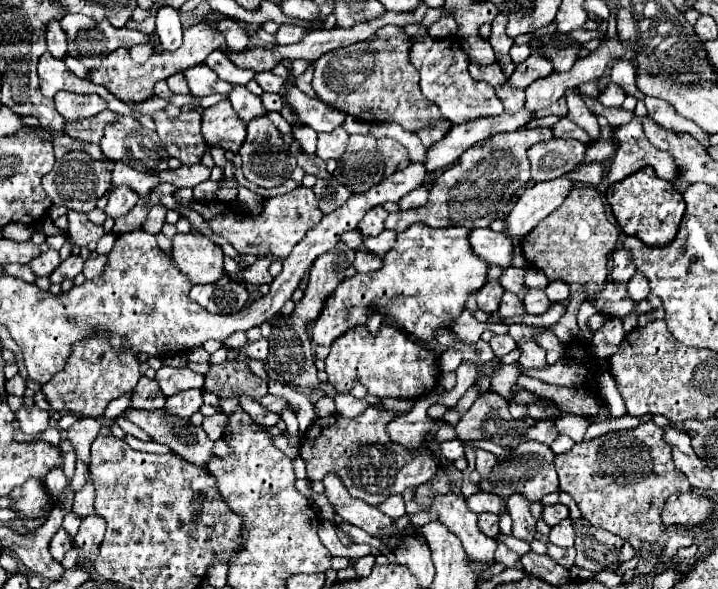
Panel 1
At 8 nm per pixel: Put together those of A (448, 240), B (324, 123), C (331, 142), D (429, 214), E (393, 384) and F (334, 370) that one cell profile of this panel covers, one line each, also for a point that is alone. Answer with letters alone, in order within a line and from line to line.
A
B
C
D
E F

